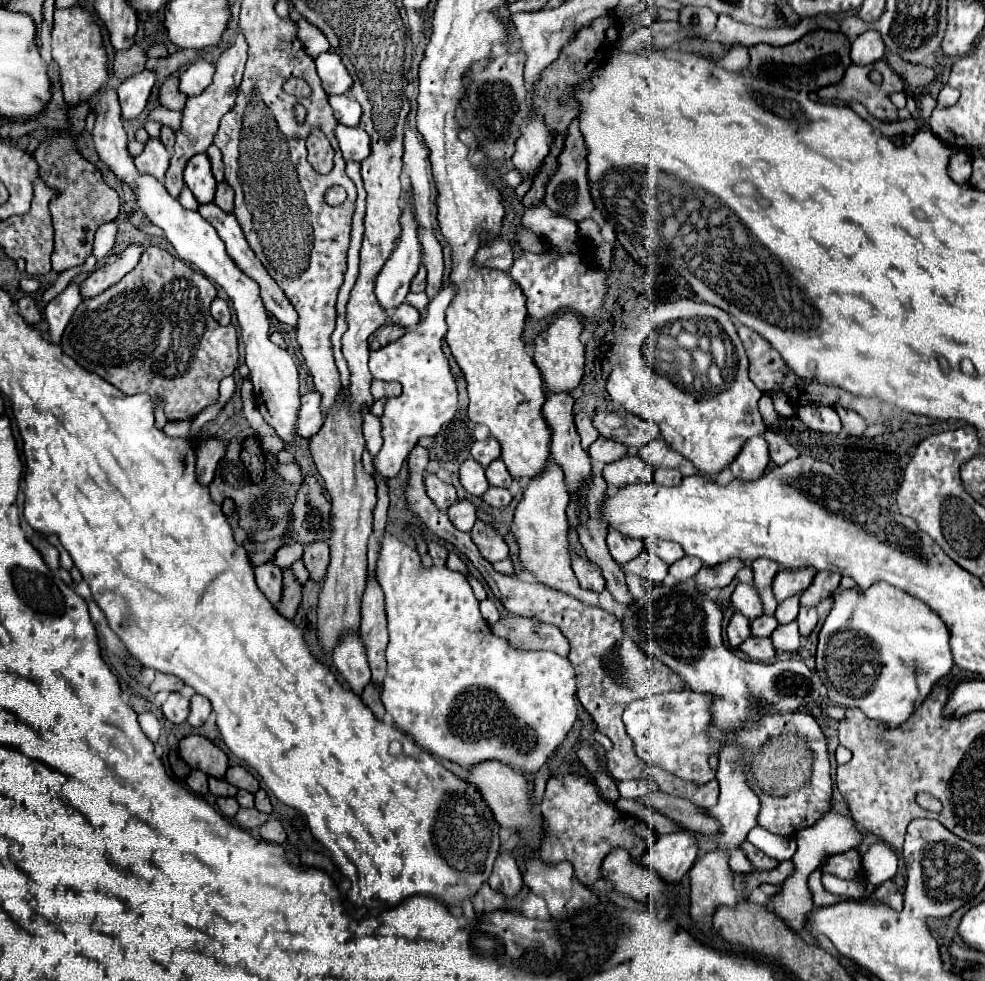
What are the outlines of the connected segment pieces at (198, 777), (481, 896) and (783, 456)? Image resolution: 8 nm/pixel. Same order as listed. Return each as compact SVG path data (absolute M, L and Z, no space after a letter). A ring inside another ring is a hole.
M192 770L188 776L186 776L186 784L190 786L192 792L204 796L208 792L208 776L202 772L202 770Z
M486 882L480 886L480 890L472 896L472 904L478 916L482 916L484 912L492 912L504 906L504 896L496 890L492 890Z
M768 428L764 432L764 436L766 436L766 442L770 446L770 458L772 458L772 462L776 466L782 466L788 460L792 460L792 458L798 456L798 452L788 444L788 440L782 434L776 434L772 428Z

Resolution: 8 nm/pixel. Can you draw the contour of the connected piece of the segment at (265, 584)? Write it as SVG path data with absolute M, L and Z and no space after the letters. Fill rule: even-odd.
M266 562L254 568L258 588L268 596L268 600L276 606L282 596L282 570L274 562Z

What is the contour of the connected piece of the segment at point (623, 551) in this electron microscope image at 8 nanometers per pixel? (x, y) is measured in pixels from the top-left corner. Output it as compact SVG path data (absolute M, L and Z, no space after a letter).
M608 528L608 538L606 538L606 542L608 542L608 550L610 550L612 558L614 558L618 564L626 564L628 560L636 558L636 556L642 552L642 548L644 548L642 540L620 536L620 532L616 532L614 528Z

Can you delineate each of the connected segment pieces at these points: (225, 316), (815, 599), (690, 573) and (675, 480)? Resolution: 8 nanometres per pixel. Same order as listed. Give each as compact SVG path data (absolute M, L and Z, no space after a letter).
M216 298L216 300L212 302L210 312L212 312L212 316L214 316L222 326L228 326L230 320L232 320L232 316L230 316L230 306L228 306L228 302L224 302L222 298Z
M818 572L814 576L814 582L808 590L804 590L800 594L800 606L818 606L818 602L826 596L830 596L838 584L840 584L840 574L832 574L832 572Z
M684 556L684 558L680 558L678 562L674 562L674 564L670 566L668 574L670 574L670 578L674 578L676 582L684 582L684 580L688 580L688 578L694 578L700 568L702 568L702 562L700 562L700 560L692 558L692 556Z
M658 468L654 472L654 482L660 486L678 486L682 482L682 474L672 468Z

